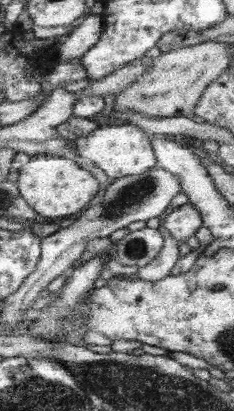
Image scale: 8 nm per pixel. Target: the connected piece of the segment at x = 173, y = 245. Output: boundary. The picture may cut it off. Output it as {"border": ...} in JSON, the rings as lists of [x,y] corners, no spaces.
{"border":[[[169,206],[167,211],[159,218],[160,226],[158,230],[165,237],[164,249],[161,250],[161,253],[148,266],[138,268],[138,277],[144,279],[143,281],[157,283],[161,279],[170,277],[171,271],[173,271],[173,268],[181,257],[180,241],[175,237],[171,237],[168,229],[163,225],[163,221],[166,221],[167,216],[171,215],[173,210],[174,208]]]}

